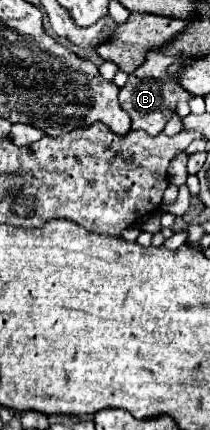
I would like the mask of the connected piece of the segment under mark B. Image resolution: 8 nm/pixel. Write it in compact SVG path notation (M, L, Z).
M150 51L146 61L134 73L128 75L126 85L120 89L120 105L130 115L132 129L142 129L148 135L162 133L166 123L174 115L176 105L180 101L190 101L194 97L188 95L188 91L184 91L184 87L180 87L180 83L176 83L176 79L168 75L168 67L172 63L176 63L176 57L168 57L160 51Z

